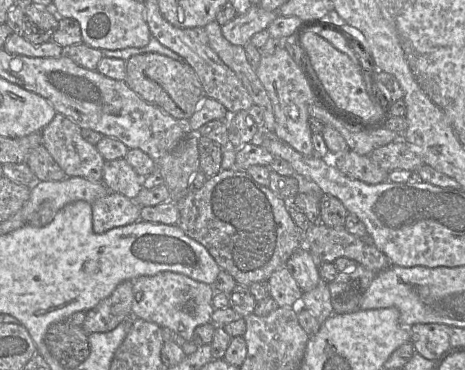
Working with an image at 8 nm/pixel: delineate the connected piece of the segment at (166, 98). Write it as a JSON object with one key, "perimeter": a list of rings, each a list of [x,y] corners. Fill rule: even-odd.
{"perimeter":[[[159,53],[131,56],[125,62],[125,82],[146,102],[159,107],[177,119],[188,119],[207,97],[203,86],[191,66]]]}

